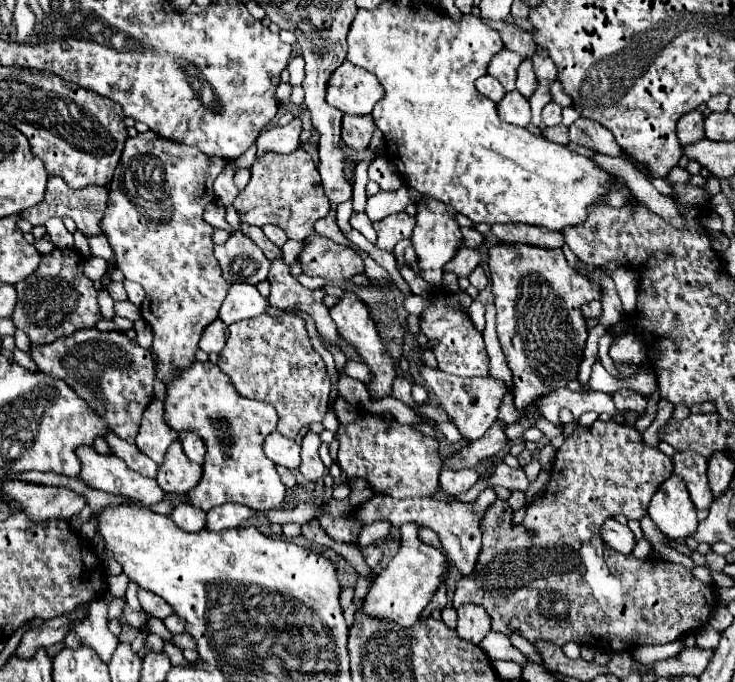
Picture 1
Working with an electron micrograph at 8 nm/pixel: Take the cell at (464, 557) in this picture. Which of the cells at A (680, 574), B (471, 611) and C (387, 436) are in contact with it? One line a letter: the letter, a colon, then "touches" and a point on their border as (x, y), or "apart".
A: touches (481, 539)
B: apart
C: touches (408, 497)

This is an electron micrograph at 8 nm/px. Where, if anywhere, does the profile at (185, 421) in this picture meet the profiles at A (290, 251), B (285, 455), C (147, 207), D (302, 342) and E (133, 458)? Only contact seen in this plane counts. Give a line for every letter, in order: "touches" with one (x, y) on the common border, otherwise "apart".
A: apart
B: touches (263, 450)
C: touches (181, 373)
D: touches (247, 396)
E: apart

